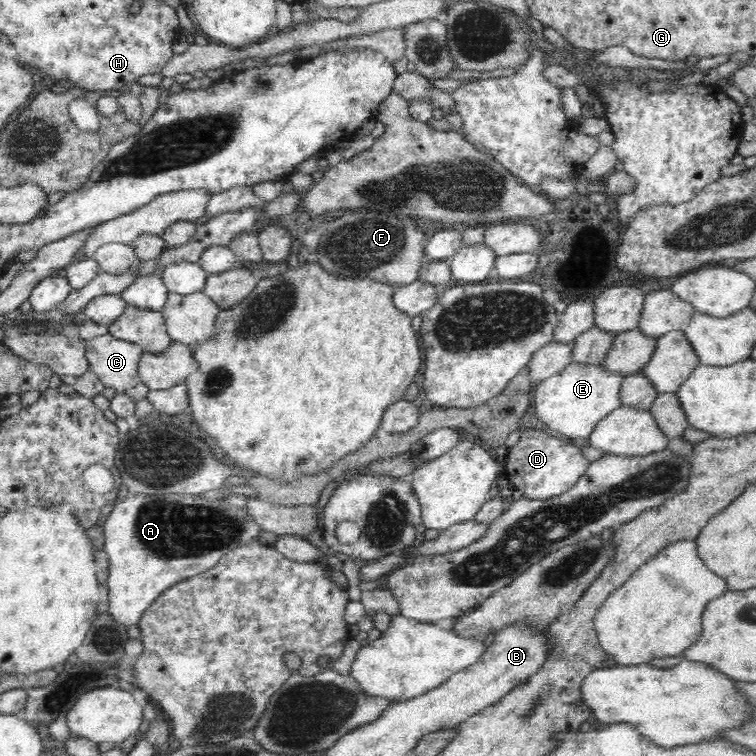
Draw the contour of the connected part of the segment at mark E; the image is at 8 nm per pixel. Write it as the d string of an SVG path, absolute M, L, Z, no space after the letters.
M571 362L564 370L537 384L534 391L534 414L539 426L566 440L588 438L600 420L621 408L619 392L623 378L623 373L608 372L602 363Z

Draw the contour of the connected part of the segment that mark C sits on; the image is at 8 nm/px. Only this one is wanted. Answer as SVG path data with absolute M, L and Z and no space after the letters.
M104 334L94 338L86 339L86 358L89 362L89 369L94 371L102 384L114 388L117 392L125 392L140 384L141 378L137 371L140 356L145 352L136 343L118 340L112 334Z

